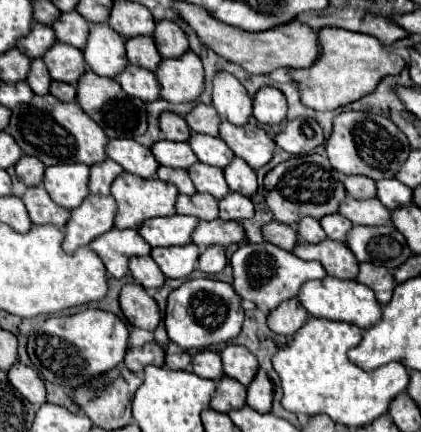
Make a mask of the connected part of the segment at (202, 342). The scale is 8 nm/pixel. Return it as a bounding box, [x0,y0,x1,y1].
[164,278,244,350]

